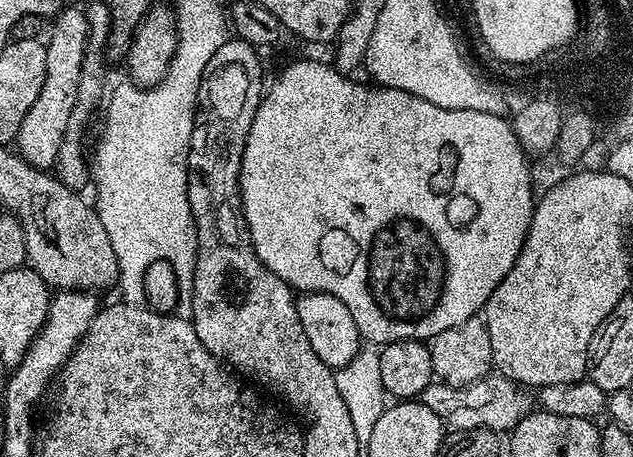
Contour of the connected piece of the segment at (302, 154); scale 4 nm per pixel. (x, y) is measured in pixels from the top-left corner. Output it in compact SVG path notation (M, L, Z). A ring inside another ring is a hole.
M297 60L294 64L289 64L277 76L277 81L268 85L267 91L261 98L261 105L251 122L251 130L247 134L247 142L243 150L243 162L241 163L241 205L245 211L245 224L249 227L249 243L253 245L255 254L265 265L283 282L287 282L289 287L298 293L326 292L343 302L347 310L351 310L351 318L355 318L355 326L361 331L362 337L366 341L374 340L374 345L384 346L391 342L400 340L419 340L422 342L432 341L433 337L443 334L443 330L451 330L451 326L459 326L459 322L467 322L472 316L478 315L484 309L485 304L491 298L495 286L507 278L511 266L515 266L515 258L523 250L523 242L527 238L527 230L531 226L533 209L535 207L535 192L533 196L533 176L529 173L530 157L521 149L521 144L517 141L517 136L513 132L513 125L508 119L497 116L496 111L480 112L479 110L443 110L415 94L407 94L403 90L394 88L383 88L372 86L368 88L365 84L356 84L349 80L348 75L342 74L332 63L324 64L321 60Z

